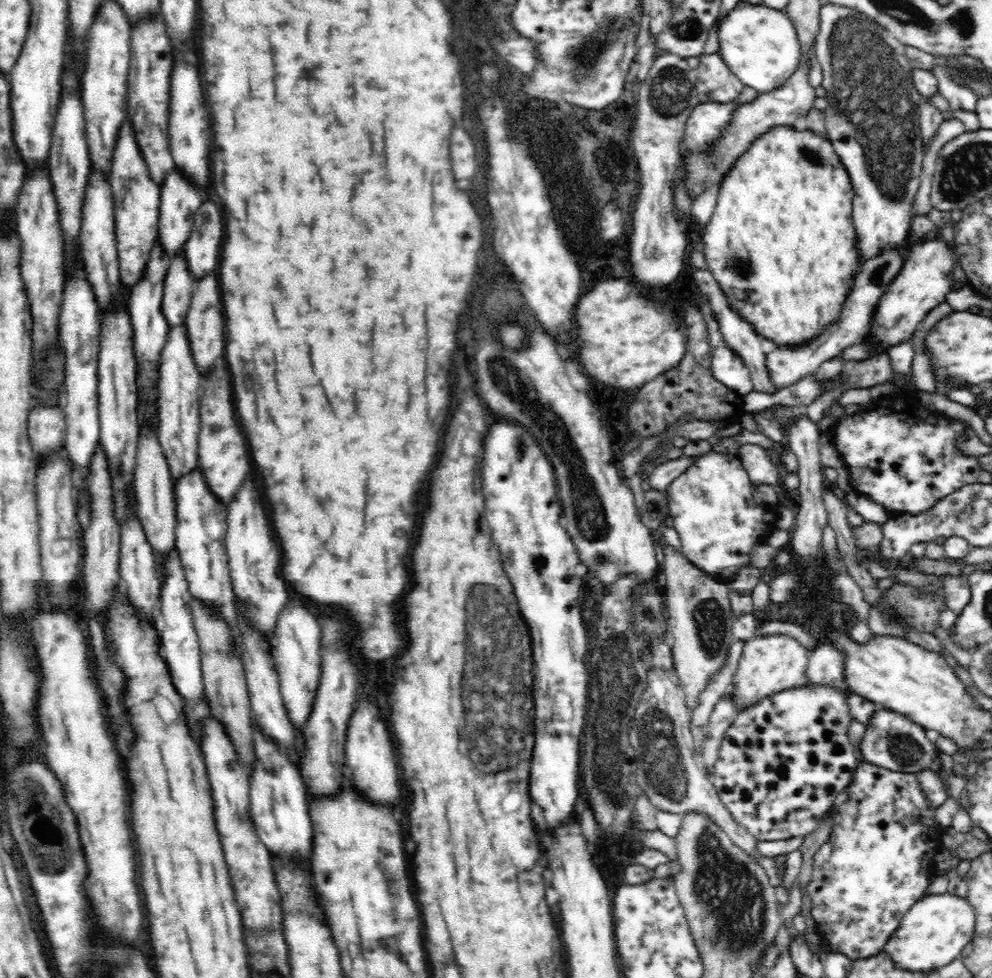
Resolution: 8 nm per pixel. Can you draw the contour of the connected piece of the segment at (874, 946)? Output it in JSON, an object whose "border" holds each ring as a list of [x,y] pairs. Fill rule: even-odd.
{"border":[[[860,760],[848,785],[848,800],[833,816],[828,843],[812,856],[812,878],[804,890],[827,952],[844,954],[852,962],[876,957],[906,912],[927,895],[936,872],[934,856],[943,847],[944,828],[934,821],[934,812],[913,773],[894,772]]]}

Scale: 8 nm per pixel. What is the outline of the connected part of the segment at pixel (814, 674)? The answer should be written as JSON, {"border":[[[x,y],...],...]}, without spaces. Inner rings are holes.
{"border":[[[818,643],[809,654],[806,682],[812,686],[830,686],[834,690],[844,690],[843,656],[834,644]]]}

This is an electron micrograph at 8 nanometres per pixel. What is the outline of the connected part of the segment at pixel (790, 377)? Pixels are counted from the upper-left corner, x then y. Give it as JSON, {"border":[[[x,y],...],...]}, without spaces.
{"border":[[[897,249],[884,251],[880,256],[864,262],[854,280],[852,292],[847,296],[848,300],[843,302],[839,318],[835,320],[836,324],[826,328],[814,340],[808,340],[808,344],[800,344],[799,347],[778,347],[767,355],[767,366],[772,383],[778,388],[794,384],[804,376],[815,372],[825,361],[837,358],[846,348],[863,343],[872,326],[871,316],[874,314],[879,298],[885,293],[890,282],[900,274],[902,266],[904,266],[903,253],[902,250]]]}

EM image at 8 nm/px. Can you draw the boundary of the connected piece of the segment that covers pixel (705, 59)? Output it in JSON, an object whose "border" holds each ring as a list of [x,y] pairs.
{"border":[[[719,53],[712,55],[700,56],[699,67],[695,70],[697,74],[697,81],[695,89],[698,91],[699,104],[706,104],[706,102],[715,101],[716,104],[732,103],[745,87],[738,78],[736,78],[731,70],[724,64]]]}

